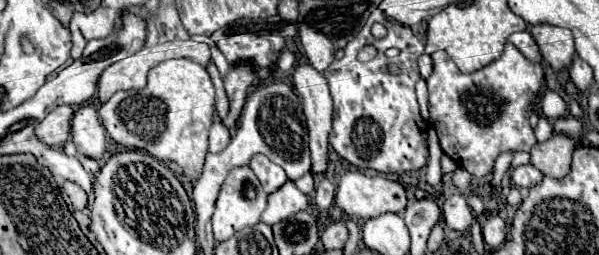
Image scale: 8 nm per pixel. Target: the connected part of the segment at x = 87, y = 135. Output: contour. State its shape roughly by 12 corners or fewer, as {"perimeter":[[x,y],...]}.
{"perimeter":[[92,106],[72,118],[72,140],[80,154],[100,160],[106,130]]}

